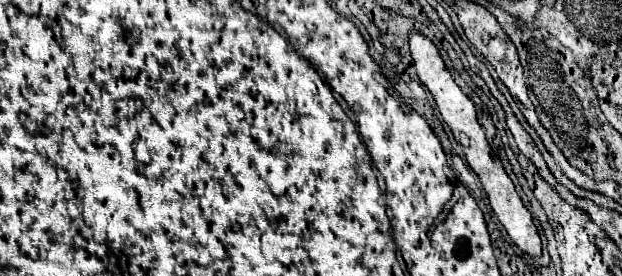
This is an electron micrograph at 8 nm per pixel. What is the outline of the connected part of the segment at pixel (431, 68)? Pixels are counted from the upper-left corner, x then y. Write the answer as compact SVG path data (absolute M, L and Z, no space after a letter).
M410 29L408 31L408 45L410 45L410 55L412 55L412 61L414 61L414 67L416 67L416 73L418 73L418 79L420 83L432 93L434 101L436 101L436 107L442 115L442 119L446 121L446 125L450 127L454 139L462 145L462 151L466 155L466 161L470 165L470 169L478 175L480 183L482 183L482 189L486 191L488 199L490 199L490 207L492 211L496 213L498 221L504 225L504 229L508 231L508 235L512 237L512 241L524 251L528 253L530 257L538 257L542 255L542 249L540 249L540 235L538 235L538 229L532 221L532 215L530 211L526 209L526 205L522 203L522 199L518 197L516 189L514 189L514 183L512 179L506 175L500 159L496 155L492 155L492 149L484 137L484 131L476 119L476 109L474 109L474 103L460 91L460 87L454 83L450 71L446 69L442 57L440 57L440 51L438 47L426 37L422 35L420 31L416 29Z

